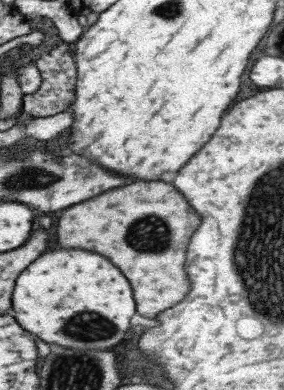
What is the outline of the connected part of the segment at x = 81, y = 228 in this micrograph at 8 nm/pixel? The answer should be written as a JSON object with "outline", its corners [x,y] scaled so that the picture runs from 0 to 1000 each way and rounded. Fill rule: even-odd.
{"outline":[[[475,467],[320,508],[243,533],[208,559],[201,615],[215,636],[285,636],[377,656],[419,677],[475,738],[489,805],[553,815],[665,749],[651,687],[651,636],[673,595],[701,574],[701,549],[669,521],[588,467]],[[560,554],[560,559],[532,559]],[[285,605],[285,610],[278,610]],[[504,641],[511,651],[496,651]]]}

